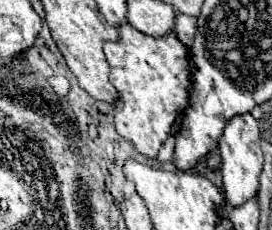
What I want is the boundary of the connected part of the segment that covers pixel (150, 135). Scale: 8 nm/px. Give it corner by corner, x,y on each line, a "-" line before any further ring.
124,23
118,27
120,31
120,41
116,43
106,43
104,45
104,53
106,59
110,63
110,81
114,83
114,87
118,89
120,97
114,103
116,105
116,129
122,137
126,137
128,141
134,143
134,147
148,155
148,157
156,157
162,143
168,137
170,125
176,119
176,109
186,109
188,103
186,99
190,99
190,59
188,59
188,49
182,45
182,41
176,35
166,35
166,37
150,37
144,35
140,31
136,31
130,23

